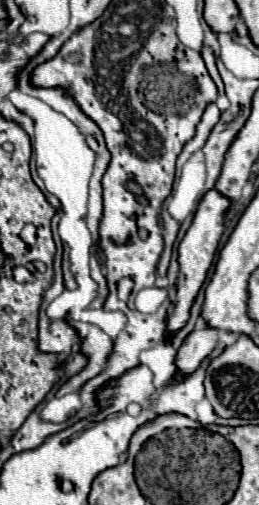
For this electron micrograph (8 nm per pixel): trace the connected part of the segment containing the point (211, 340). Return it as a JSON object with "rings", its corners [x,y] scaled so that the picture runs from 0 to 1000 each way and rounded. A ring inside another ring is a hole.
{"rings":[[[757,650],[741,653],[718,673],[703,677],[695,693],[687,693],[687,709],[680,709],[680,725],[703,737],[749,737],[772,717],[811,705],[811,697],[826,693],[842,673],[842,650]]]}

